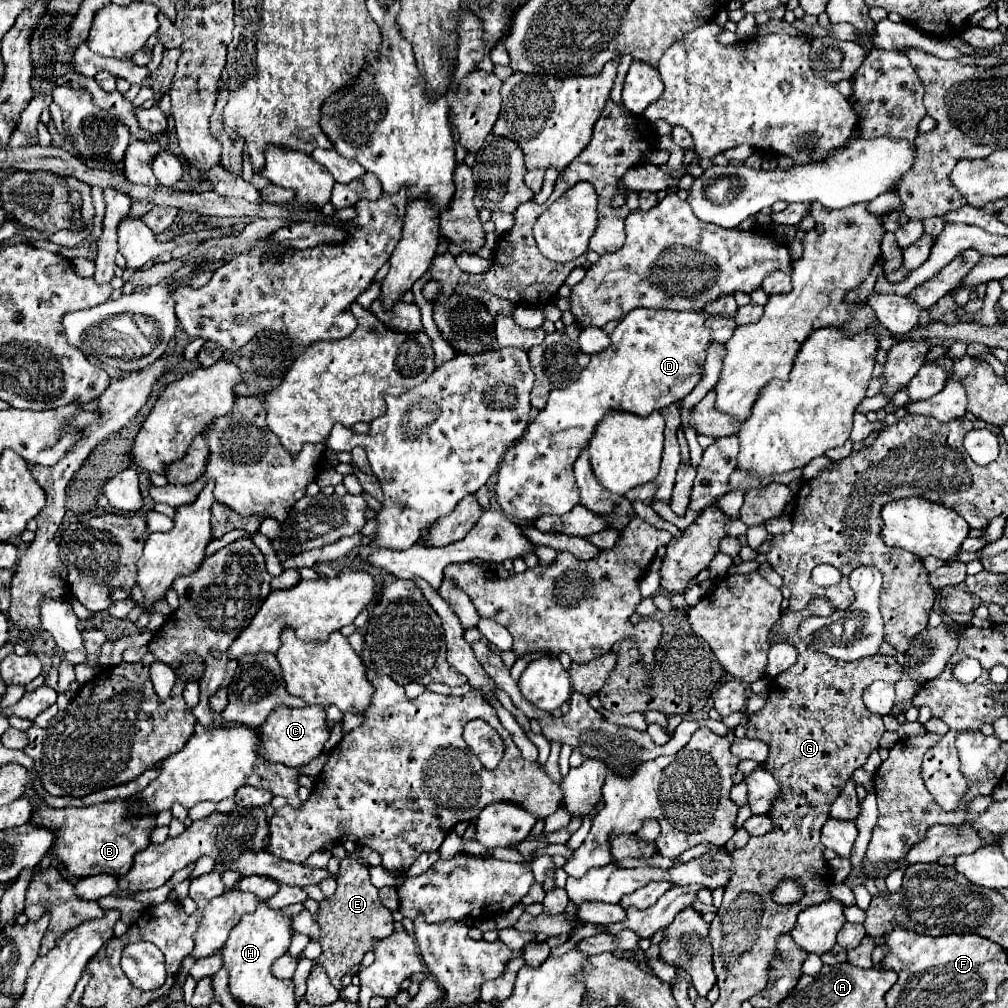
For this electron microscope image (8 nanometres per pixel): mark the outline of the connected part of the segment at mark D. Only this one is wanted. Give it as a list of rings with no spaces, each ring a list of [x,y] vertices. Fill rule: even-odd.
[[[636,307],[630,311],[614,329],[612,345],[600,353],[592,355],[592,361],[582,371],[582,375],[570,383],[566,389],[554,389],[548,397],[546,407],[538,413],[538,417],[528,425],[524,437],[518,445],[510,447],[504,453],[500,475],[496,483],[496,503],[500,509],[514,521],[534,521],[544,513],[564,515],[578,501],[576,479],[572,477],[572,463],[584,443],[594,433],[594,427],[610,409],[622,409],[636,413],[640,417],[650,415],[652,411],[660,411],[682,397],[686,397],[702,379],[702,367],[706,359],[706,351],[710,347],[710,329],[706,327],[704,311],[672,311],[672,309],[648,309]]]

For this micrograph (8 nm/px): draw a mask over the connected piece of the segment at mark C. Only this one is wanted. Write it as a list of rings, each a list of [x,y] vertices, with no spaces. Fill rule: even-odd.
[[[308,705],[302,709],[280,707],[260,727],[260,735],[264,735],[264,747],[260,747],[260,755],[264,755],[264,759],[268,759],[270,763],[282,763],[288,767],[308,765],[322,753],[324,743],[330,737],[326,709],[320,705]]]

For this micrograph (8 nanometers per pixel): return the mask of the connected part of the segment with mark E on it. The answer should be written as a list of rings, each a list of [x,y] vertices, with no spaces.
[[[342,859],[336,881],[336,893],[320,903],[320,913],[316,917],[322,929],[318,939],[318,943],[322,945],[322,955],[316,959],[316,963],[326,969],[332,985],[340,991],[342,977],[362,961],[366,951],[372,951],[372,943],[394,933],[394,919],[392,911],[380,903],[378,889],[370,883],[368,867],[360,865],[354,859]]]

